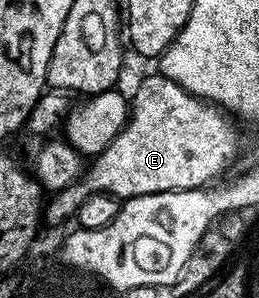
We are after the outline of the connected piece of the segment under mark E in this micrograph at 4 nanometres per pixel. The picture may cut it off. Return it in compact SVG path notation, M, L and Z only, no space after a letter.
M160 74L149 76L138 86L137 93L131 96L129 119L125 121L123 130L114 138L111 146L104 148L101 155L92 161L91 167L77 183L56 193L52 197L53 201L44 205L44 219L53 224L59 223L60 220L72 221L79 206L83 206L86 198L97 192L108 192L110 196L128 198L156 192L182 192L188 188L212 185L218 179L216 176L236 158L237 151L241 148L241 132L236 123L238 124L238 121L225 109L202 100L199 96L192 96L171 78Z

